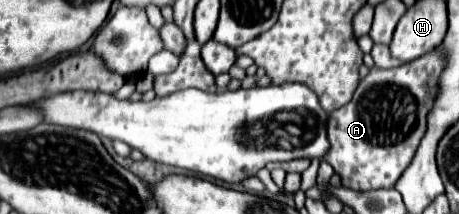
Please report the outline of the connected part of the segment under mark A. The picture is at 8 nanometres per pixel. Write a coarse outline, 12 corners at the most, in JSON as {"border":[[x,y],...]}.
{"border":[[443,48],[371,68],[327,120],[351,190],[393,188],[427,128]]}

